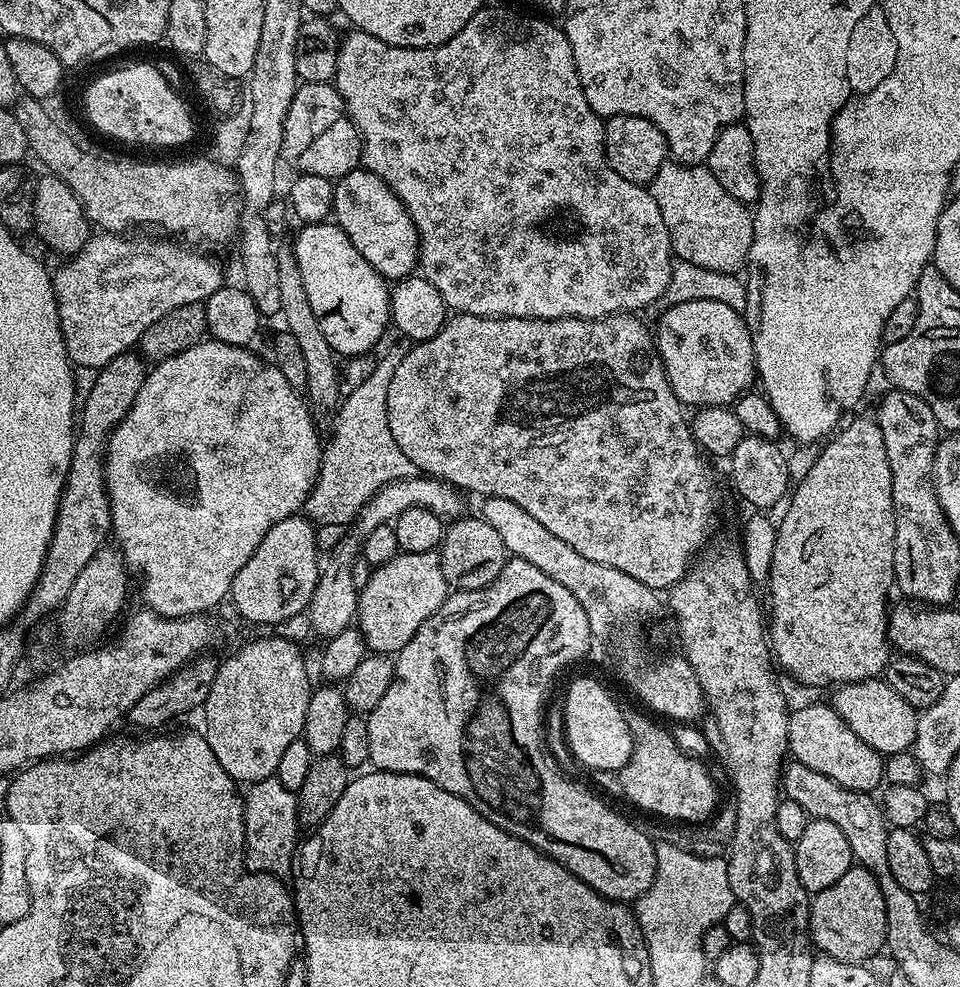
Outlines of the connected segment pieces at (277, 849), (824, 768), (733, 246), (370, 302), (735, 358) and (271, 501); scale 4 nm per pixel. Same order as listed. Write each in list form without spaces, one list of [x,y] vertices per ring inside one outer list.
[[[275,775],[253,783],[247,790],[244,796],[244,863],[250,872],[287,877],[293,871],[298,851],[296,835],[302,831],[296,809],[297,793],[286,790]]]
[[[831,703],[808,704],[788,717],[788,751],[791,759],[824,774],[842,787],[875,793],[884,779],[884,756],[875,752],[837,713]]]
[[[666,162],[654,174],[650,191],[654,202],[658,202],[658,210],[662,210],[672,251],[679,259],[706,270],[731,274],[747,265],[752,245],[752,212],[749,205],[730,198],[722,190],[708,167]]]
[[[325,222],[322,224],[306,224],[299,229],[301,232],[294,236],[295,252],[297,256],[298,269],[302,272],[303,285],[306,288],[306,298],[310,301],[311,309],[318,320],[322,333],[326,336],[326,341],[330,344],[333,351],[341,357],[362,356],[373,351],[372,347],[379,342],[384,336],[384,331],[389,331],[390,317],[388,315],[388,297],[390,295],[389,281],[378,274],[378,270],[374,270],[374,266],[370,266],[370,262],[366,262],[366,258],[362,258],[362,254],[358,254],[358,250],[354,250],[354,242],[350,242],[350,238],[346,238],[346,234],[341,230],[340,225],[335,222]]]
[[[712,298],[670,305],[661,312],[656,328],[654,324],[656,349],[662,358],[662,366],[666,370],[670,390],[674,390],[681,404],[685,406],[696,404],[695,406],[705,408],[732,406],[740,396],[757,383],[752,329],[749,328],[747,319],[741,313],[736,312],[725,302],[714,301]]]
[[[205,338],[200,343],[182,350],[182,354],[174,354],[159,361],[153,367],[156,369],[153,372],[151,369],[145,375],[142,390],[138,390],[138,398],[134,398],[134,406],[130,406],[130,414],[126,414],[126,418],[108,437],[108,452],[104,456],[104,479],[108,481],[108,501],[112,511],[111,535],[120,553],[124,555],[124,563],[133,573],[140,572],[144,579],[144,600],[148,603],[145,605],[160,616],[199,616],[211,613],[211,608],[218,607],[223,600],[225,603],[238,570],[242,570],[242,566],[250,562],[250,554],[258,550],[262,538],[266,538],[266,530],[297,515],[307,505],[308,496],[316,487],[316,479],[320,473],[322,438],[320,442],[316,424],[308,413],[309,405],[305,397],[294,386],[290,386],[290,382],[286,382],[282,370],[278,370],[275,363],[263,364],[252,350],[248,346],[239,348],[233,344]]]

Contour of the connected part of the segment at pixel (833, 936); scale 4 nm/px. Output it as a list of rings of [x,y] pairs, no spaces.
[[[853,866],[834,882],[834,886],[826,886],[826,890],[815,893],[811,897],[808,910],[808,931],[812,933],[813,945],[823,955],[835,960],[845,960],[847,964],[868,962],[876,951],[885,947],[888,935],[886,934],[886,898],[882,898],[882,890],[870,870]]]

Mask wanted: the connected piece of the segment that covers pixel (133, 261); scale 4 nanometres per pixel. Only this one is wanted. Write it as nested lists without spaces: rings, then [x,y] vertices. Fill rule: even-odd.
[[[106,232],[89,239],[88,245],[75,256],[65,259],[60,269],[55,269],[52,285],[58,302],[58,314],[68,357],[76,368],[104,368],[123,352],[135,349],[140,335],[162,314],[178,310],[178,306],[203,304],[214,290],[225,287],[224,272],[216,260],[199,256],[199,251],[172,238],[151,240],[144,234],[117,234]]]

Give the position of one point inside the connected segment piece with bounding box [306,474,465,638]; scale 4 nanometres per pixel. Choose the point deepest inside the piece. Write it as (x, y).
(334, 607)

